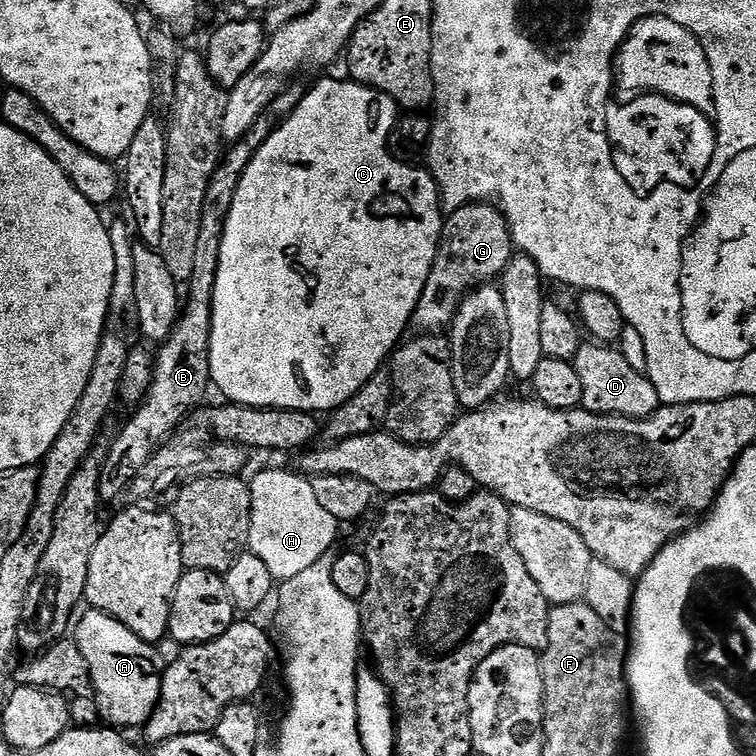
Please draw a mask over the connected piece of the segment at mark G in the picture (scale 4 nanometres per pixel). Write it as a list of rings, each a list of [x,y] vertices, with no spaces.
[[[492,202],[467,204],[444,216],[444,229],[440,231],[440,245],[436,247],[436,257],[430,270],[430,278],[426,278],[426,286],[422,290],[422,298],[412,315],[411,327],[420,334],[436,334],[447,329],[456,317],[461,300],[474,288],[479,288],[495,281],[508,263],[512,261],[514,245],[508,233],[508,223],[500,213],[499,207]]]

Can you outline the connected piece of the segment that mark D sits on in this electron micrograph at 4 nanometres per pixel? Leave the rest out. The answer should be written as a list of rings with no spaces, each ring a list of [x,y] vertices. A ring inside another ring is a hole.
[[[584,342],[581,343],[580,349],[576,351],[576,356],[571,362],[578,370],[578,379],[582,382],[582,406],[588,412],[599,416],[625,416],[631,420],[643,420],[646,416],[653,416],[662,407],[656,387],[648,381],[645,373],[634,370],[634,366],[626,362],[619,347],[599,342]]]

